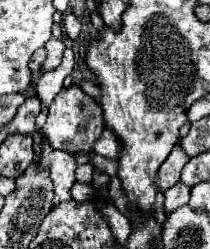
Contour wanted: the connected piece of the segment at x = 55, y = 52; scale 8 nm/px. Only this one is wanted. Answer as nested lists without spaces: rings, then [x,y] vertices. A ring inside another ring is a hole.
[[[56,38],[48,40],[48,44],[46,44],[48,60],[44,62],[44,72],[58,68],[58,64],[62,62],[62,54],[64,54],[64,50],[66,50],[66,46],[64,46],[64,42],[62,42],[62,40],[56,40]]]

